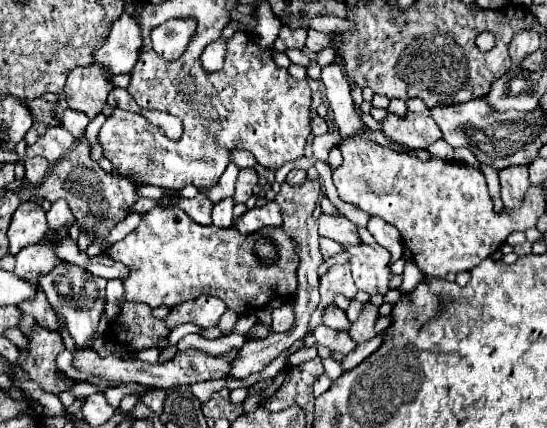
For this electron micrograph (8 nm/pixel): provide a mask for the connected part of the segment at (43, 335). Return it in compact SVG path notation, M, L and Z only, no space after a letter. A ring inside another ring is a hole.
M35 326L31 334L27 334L29 344L27 348L19 348L17 364L23 368L23 372L39 384L49 394L61 394L73 386L73 380L59 376L55 360L65 350L61 336L53 330L45 330L41 326Z

